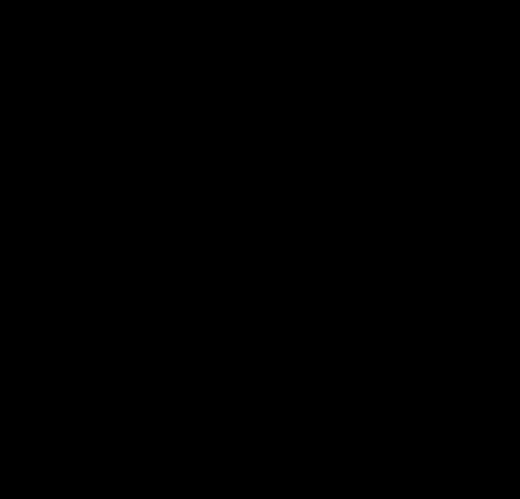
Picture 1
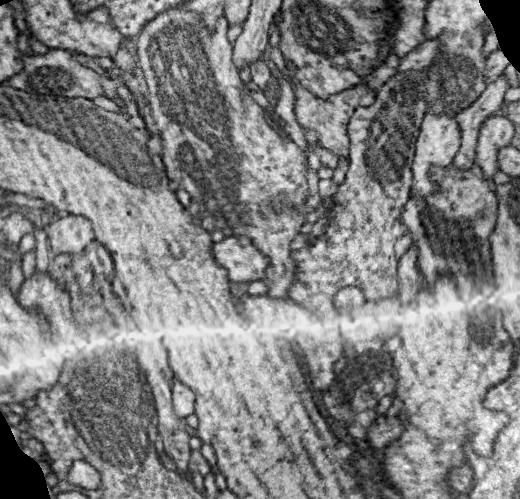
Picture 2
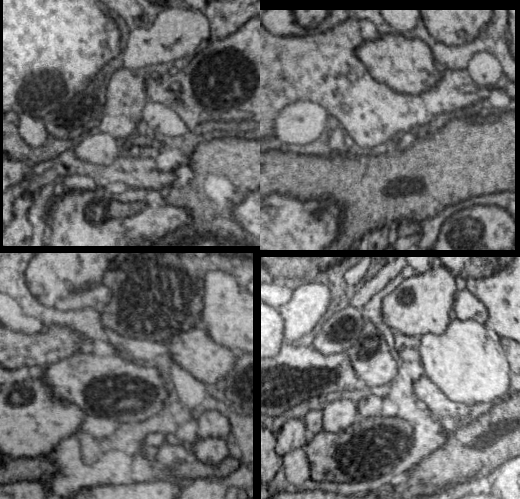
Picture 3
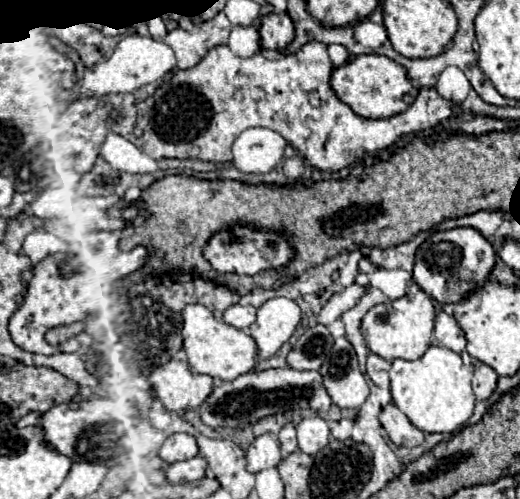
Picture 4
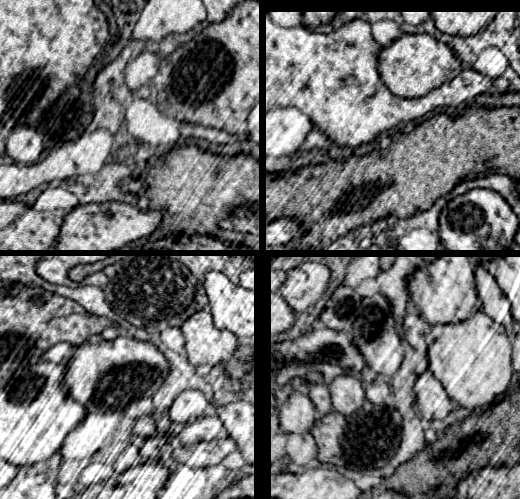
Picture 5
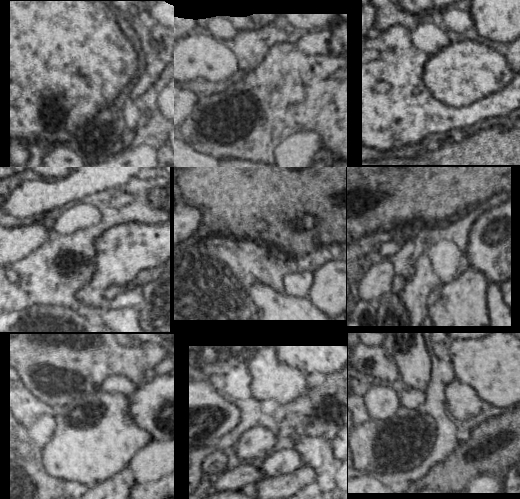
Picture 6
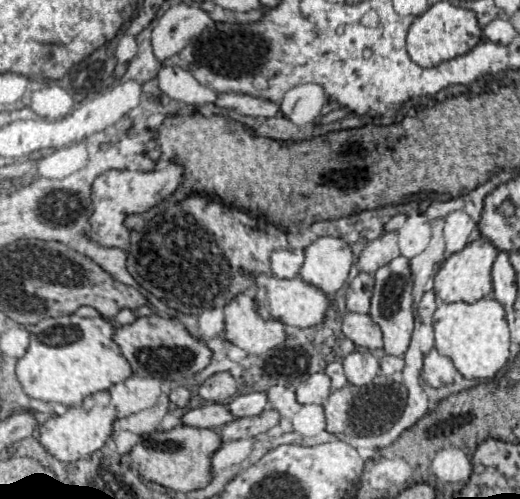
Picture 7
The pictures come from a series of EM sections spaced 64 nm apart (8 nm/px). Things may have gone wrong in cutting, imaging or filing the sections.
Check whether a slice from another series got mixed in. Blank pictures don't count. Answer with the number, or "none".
2

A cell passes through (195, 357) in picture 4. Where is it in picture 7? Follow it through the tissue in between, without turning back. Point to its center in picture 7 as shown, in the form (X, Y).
(295, 303)

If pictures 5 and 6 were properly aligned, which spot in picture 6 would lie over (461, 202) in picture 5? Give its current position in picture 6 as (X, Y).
(496, 212)

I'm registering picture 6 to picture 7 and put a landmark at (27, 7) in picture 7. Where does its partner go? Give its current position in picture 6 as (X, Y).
(21, 69)

